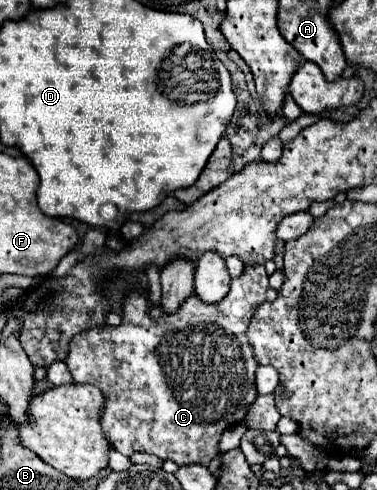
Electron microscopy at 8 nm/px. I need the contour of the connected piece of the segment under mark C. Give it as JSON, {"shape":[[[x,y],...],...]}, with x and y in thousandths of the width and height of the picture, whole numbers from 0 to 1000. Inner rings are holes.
{"shape":[[[698,541],[655,545],[660,553],[629,569],[613,569],[613,590],[586,618],[533,618],[533,610],[523,610],[512,598],[469,639],[438,639],[427,618],[406,618],[395,610],[395,598],[347,594],[326,606],[321,659],[310,667],[268,663],[241,671],[236,684],[199,684],[188,692],[172,741],[194,765],[194,782],[241,782],[268,794],[279,810],[268,871],[300,916],[321,920],[326,929],[390,920],[422,937],[454,937],[469,949],[554,949],[554,941],[581,924],[576,908],[586,884],[629,867],[682,810],[682,741],[671,733],[666,704],[650,692],[650,676],[676,627],[703,614],[714,561]],[[454,676],[459,712],[416,712],[432,688]]]}

